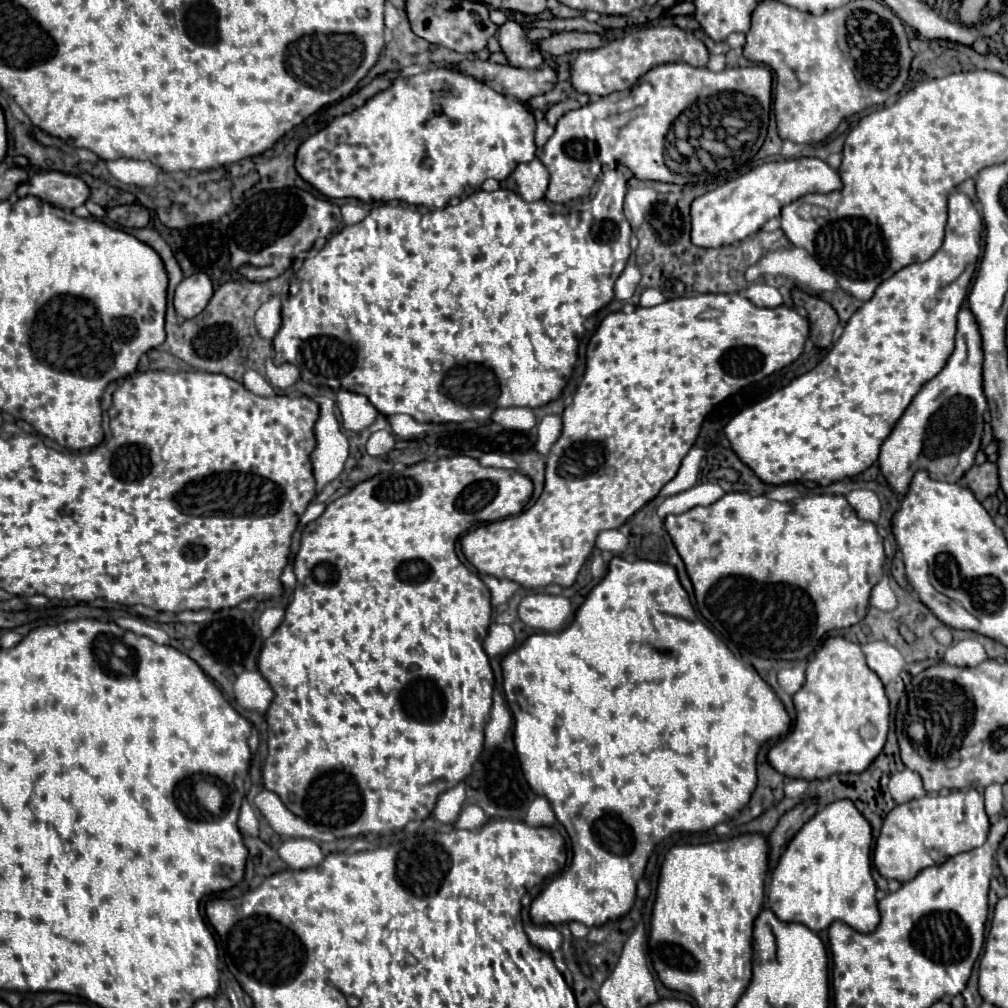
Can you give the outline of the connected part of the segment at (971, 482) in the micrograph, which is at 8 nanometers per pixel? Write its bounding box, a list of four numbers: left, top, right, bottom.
[959,462,999,502]

